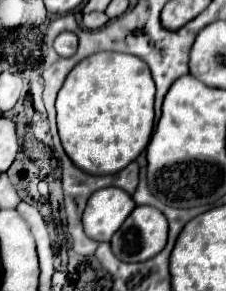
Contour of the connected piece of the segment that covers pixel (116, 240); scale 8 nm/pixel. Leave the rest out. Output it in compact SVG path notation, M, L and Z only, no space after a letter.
M135 207L111 239L115 257L137 263L155 257L167 243L167 219L155 207Z

